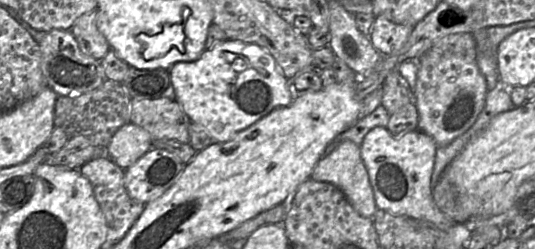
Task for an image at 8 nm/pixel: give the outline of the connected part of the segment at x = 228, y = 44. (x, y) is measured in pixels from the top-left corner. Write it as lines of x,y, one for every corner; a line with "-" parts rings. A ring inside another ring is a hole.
227,39
205,49
193,62
176,62
169,69
176,100
193,124
203,127
214,142
225,142
247,129
276,108
291,104
294,97
288,80
272,55
255,44

